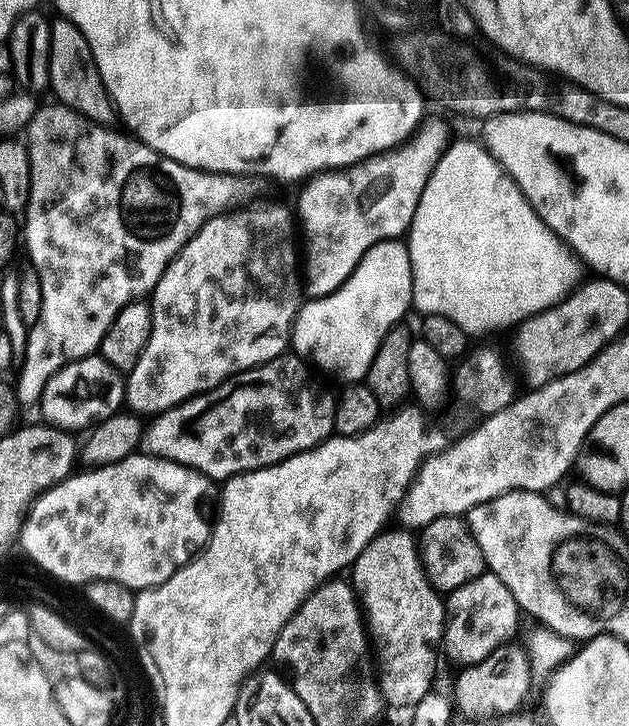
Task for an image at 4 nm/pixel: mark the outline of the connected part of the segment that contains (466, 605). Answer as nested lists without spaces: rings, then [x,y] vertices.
[[[481,572],[481,576],[458,585],[446,596],[446,619],[442,629],[444,652],[457,666],[480,663],[496,648],[509,643],[516,632],[516,622],[522,618],[514,594],[506,590],[506,582],[493,572]]]

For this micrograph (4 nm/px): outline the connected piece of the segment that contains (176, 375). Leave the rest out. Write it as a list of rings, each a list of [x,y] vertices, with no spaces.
[[[221,214],[211,216],[168,263],[150,294],[156,336],[150,334],[134,370],[126,376],[126,404],[133,413],[167,412],[186,399],[218,387],[236,372],[285,355],[294,328],[294,322],[288,319],[288,304],[260,304],[260,300],[248,296],[244,268],[240,268],[240,264],[244,264],[244,252],[248,252],[248,232],[244,232],[240,224],[232,224],[232,214]]]

